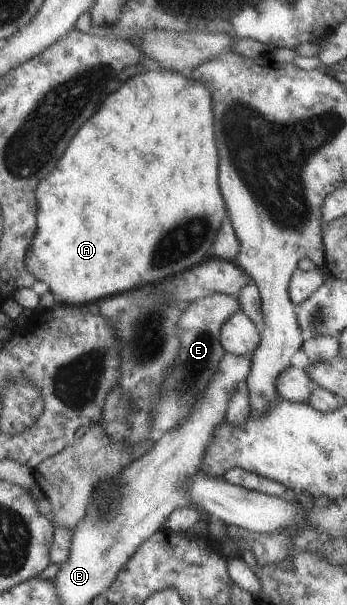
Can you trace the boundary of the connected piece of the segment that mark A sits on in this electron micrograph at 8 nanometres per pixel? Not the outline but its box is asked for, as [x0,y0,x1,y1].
[24,65,227,305]

